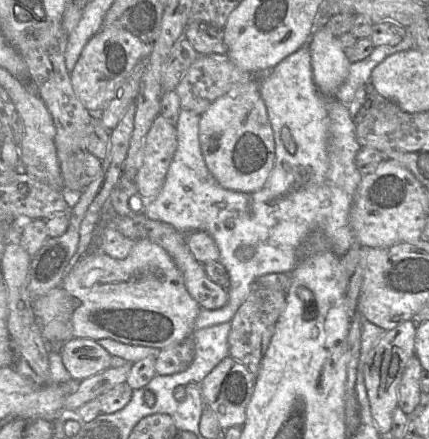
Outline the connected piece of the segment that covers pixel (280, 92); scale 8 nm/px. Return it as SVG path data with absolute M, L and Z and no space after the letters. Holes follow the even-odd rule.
M307 45L284 58L261 78L254 76L267 109L275 143L274 166L264 186L252 193L221 187L203 159L199 142L200 116L193 111L181 109L176 124L177 147L163 186L152 200L141 197L147 218L170 224L184 235L204 231L212 237L218 247L218 261L225 267L229 276L228 301L220 309L201 309L194 329L230 323L240 305L252 292L256 278L270 273L290 274L306 250L329 250L342 258L356 243L350 223L350 211L363 175L355 162L361 145L356 136L356 123L352 120L348 107L336 98L323 97L317 90ZM283 127L289 129L296 144L294 153L289 153L283 144L280 135ZM314 235L316 240L311 242Z

